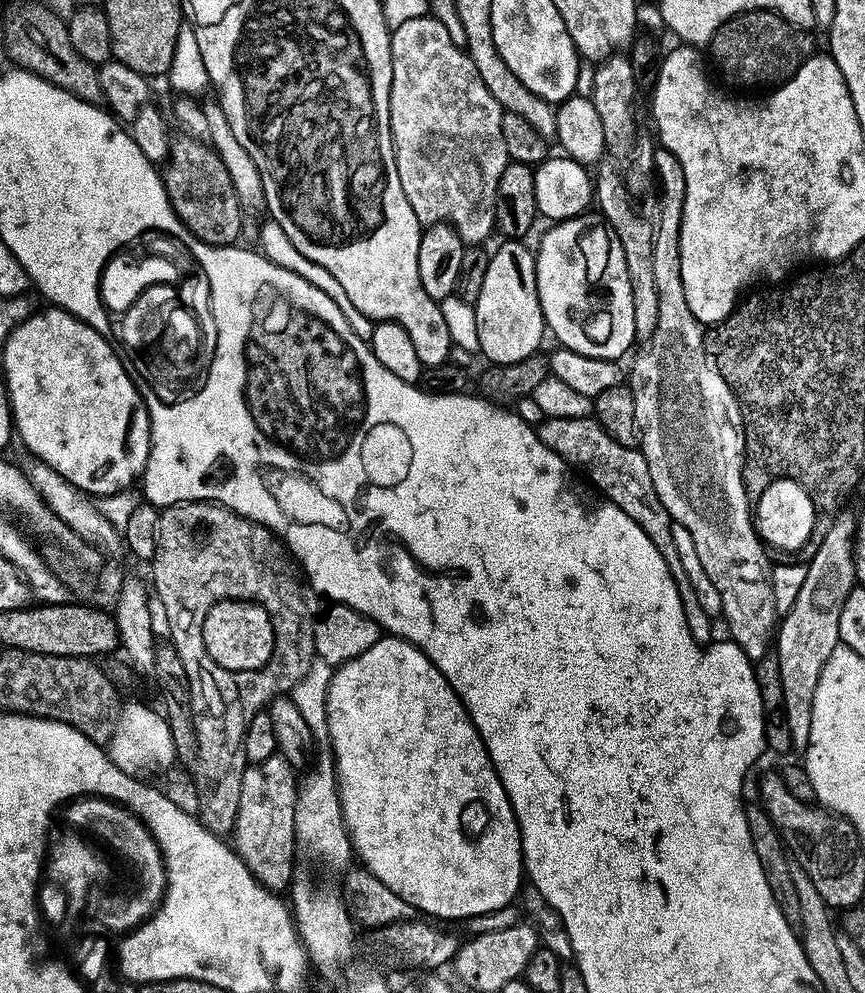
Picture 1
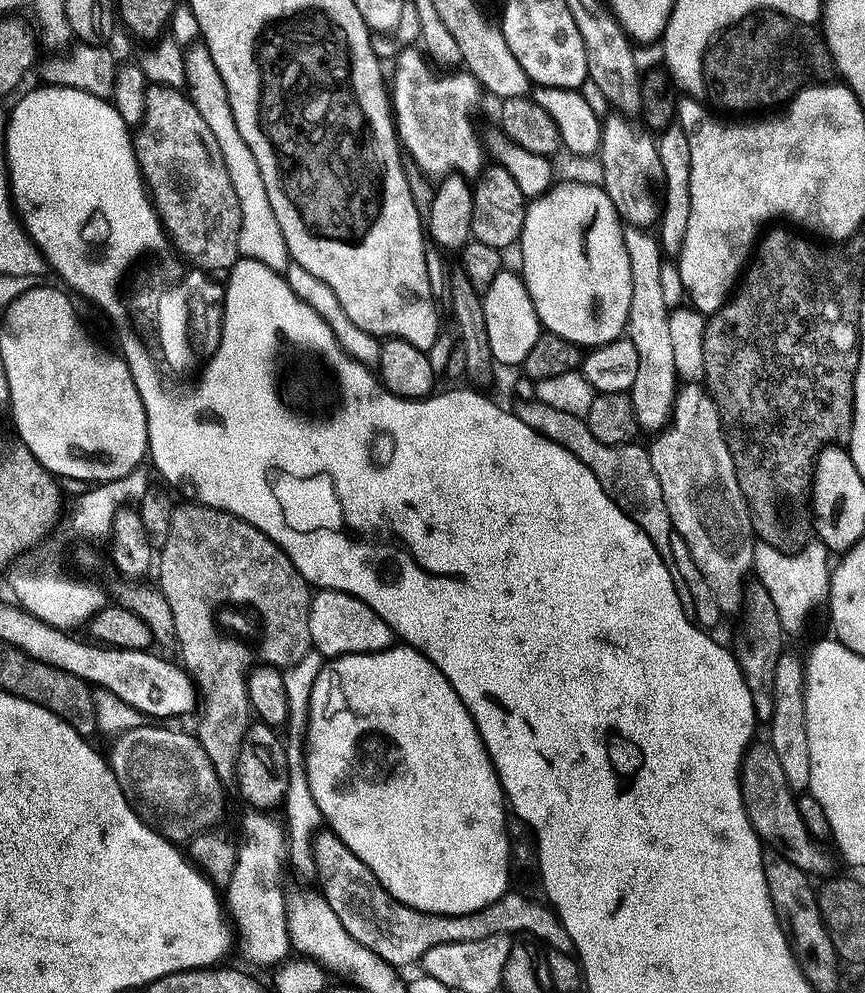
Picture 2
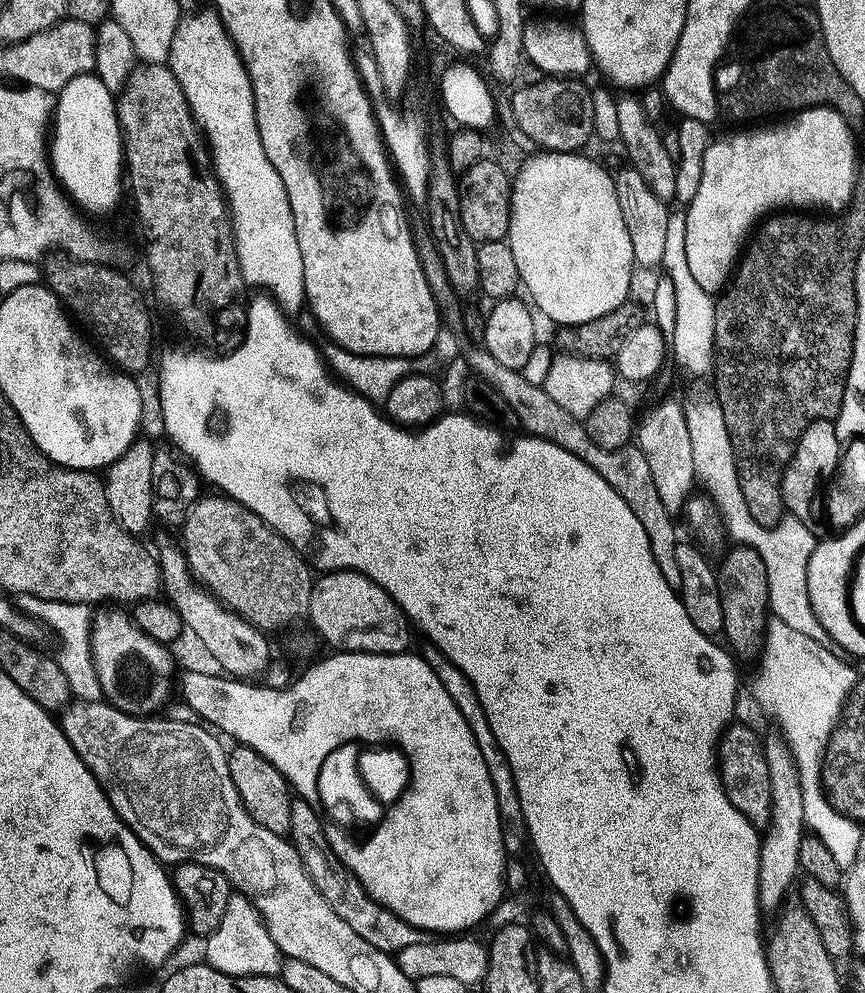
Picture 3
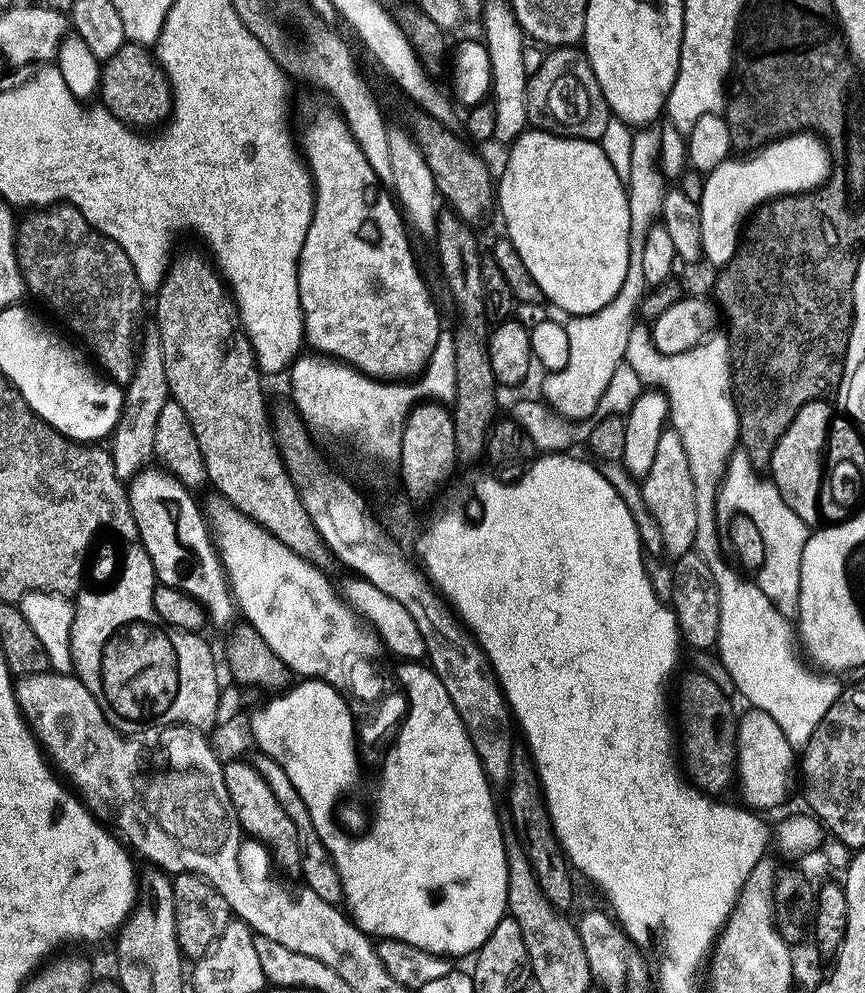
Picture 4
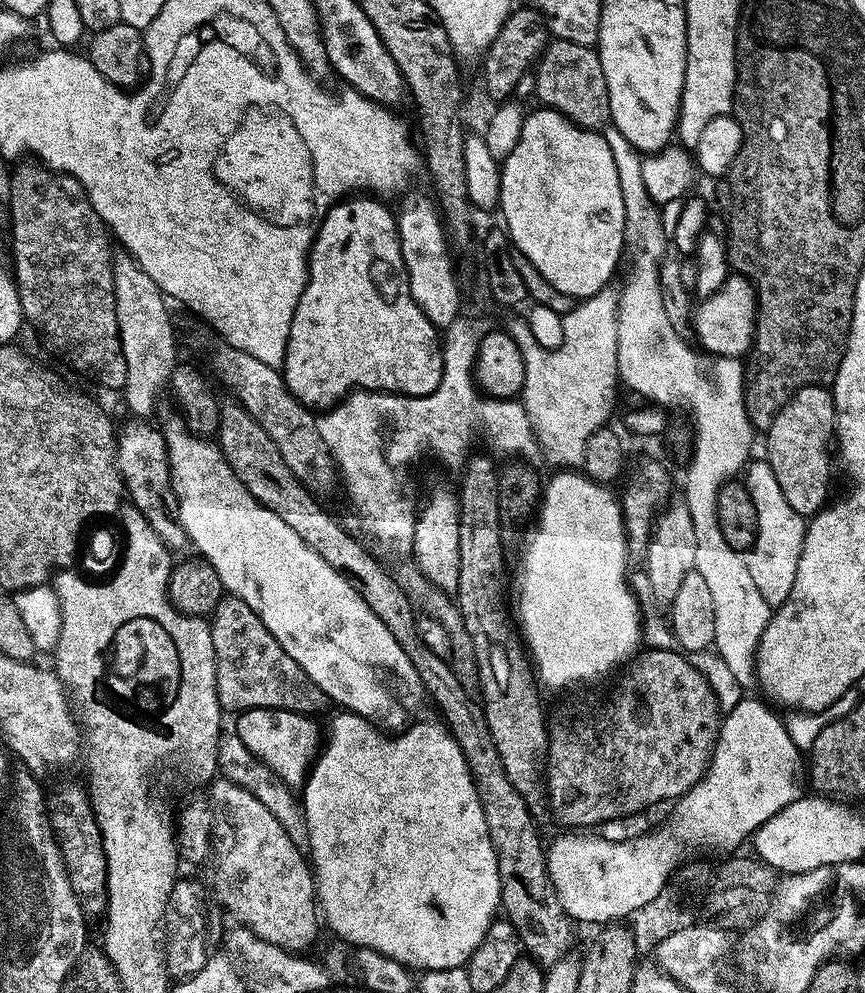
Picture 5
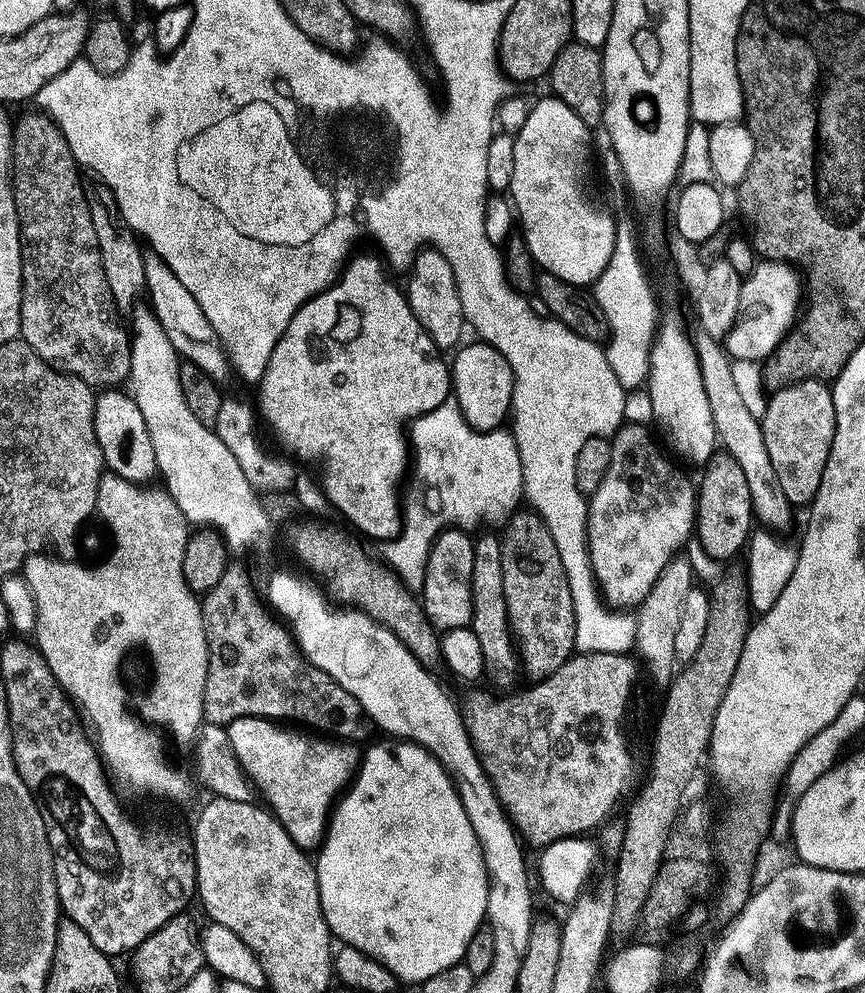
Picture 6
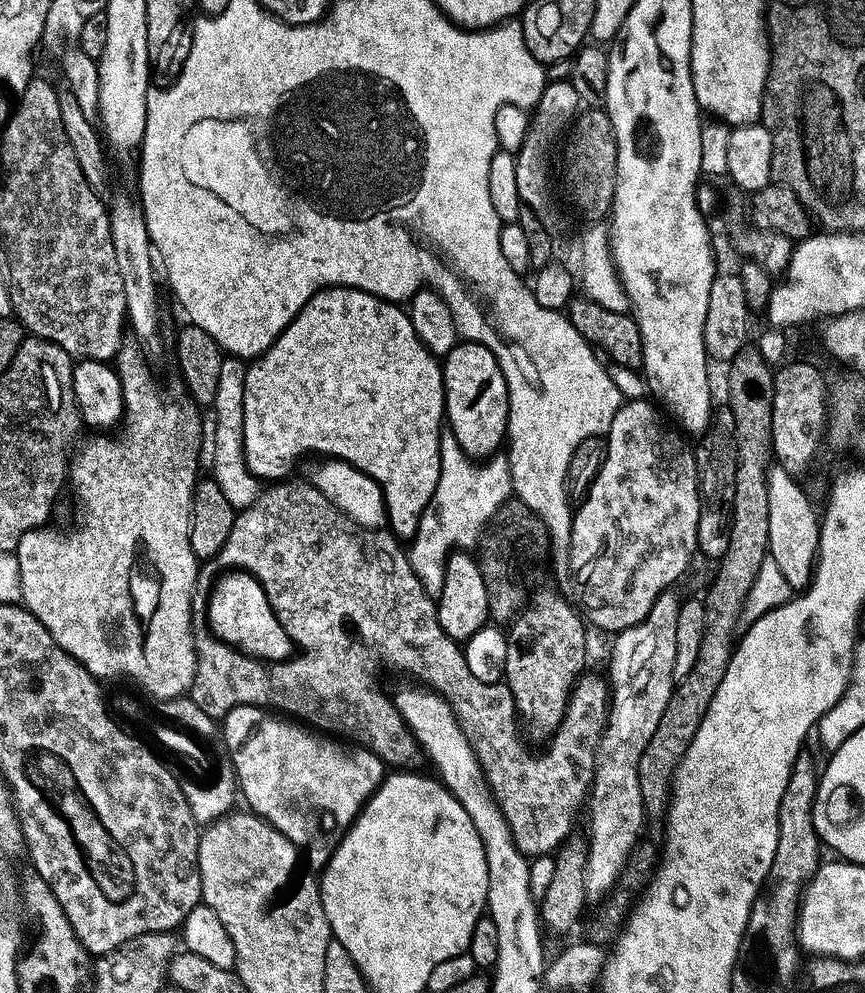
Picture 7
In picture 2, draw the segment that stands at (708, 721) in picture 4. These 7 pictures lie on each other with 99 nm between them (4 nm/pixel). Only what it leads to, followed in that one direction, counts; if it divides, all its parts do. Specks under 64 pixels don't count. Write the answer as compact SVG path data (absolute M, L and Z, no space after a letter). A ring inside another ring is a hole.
M753 743L744 758L744 766L740 770L740 789L744 795L744 808L748 812L750 822L757 836L771 851L782 854L798 870L807 872L813 878L828 878L833 875L832 867L836 860L823 852L821 845L806 828L796 805L797 797L788 789L788 772L785 761L773 750L771 743Z

